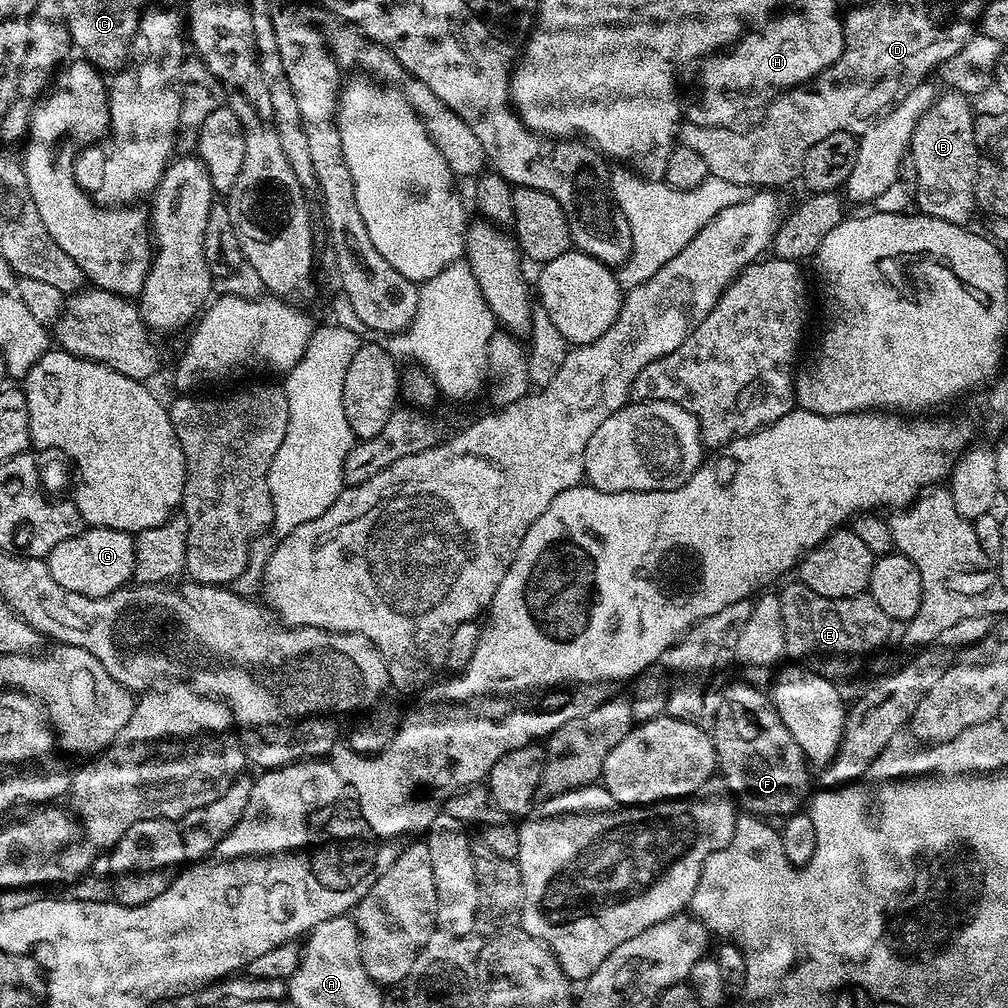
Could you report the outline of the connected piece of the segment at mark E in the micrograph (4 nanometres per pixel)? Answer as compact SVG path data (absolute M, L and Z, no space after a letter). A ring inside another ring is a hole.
M793 582L779 589L778 595L782 602L787 659L799 662L833 682L840 682L843 676L854 675L863 666L864 659L887 642L894 628L893 620L867 594L850 598L822 598L822 594L814 594L814 590L805 584Z

